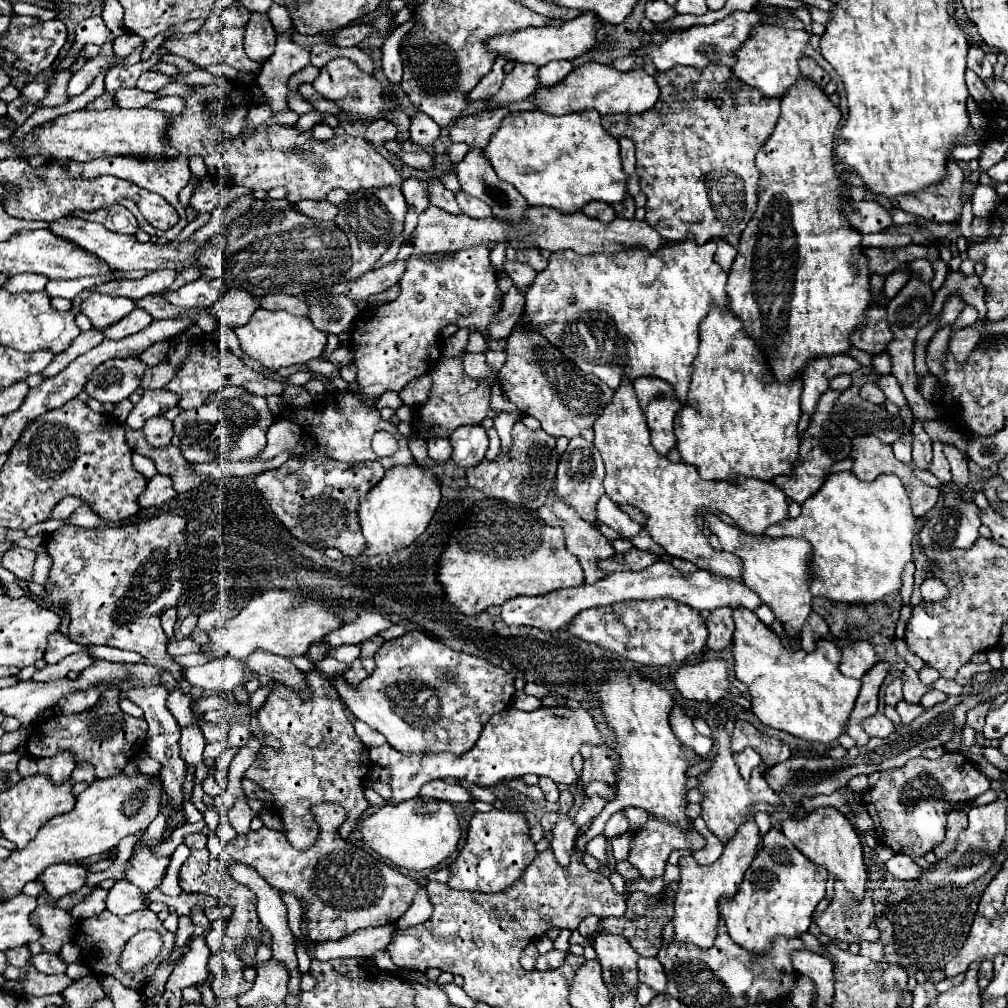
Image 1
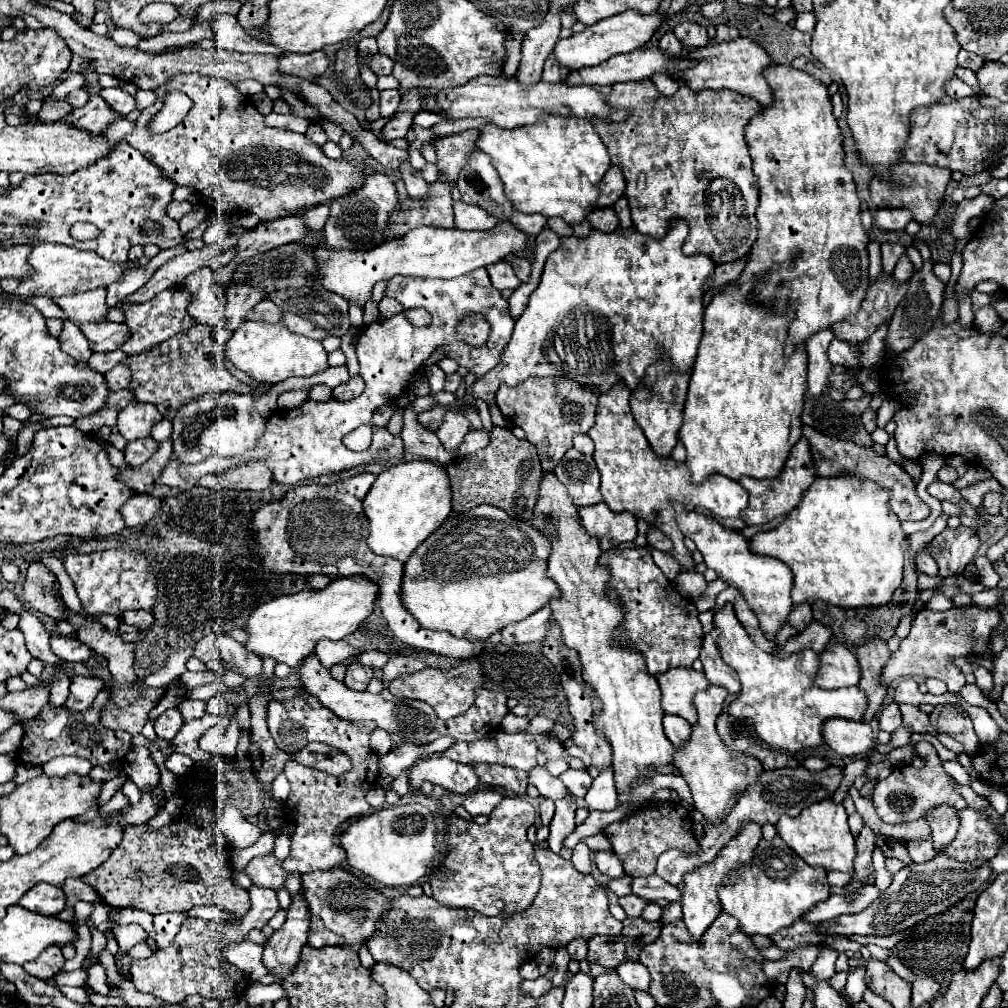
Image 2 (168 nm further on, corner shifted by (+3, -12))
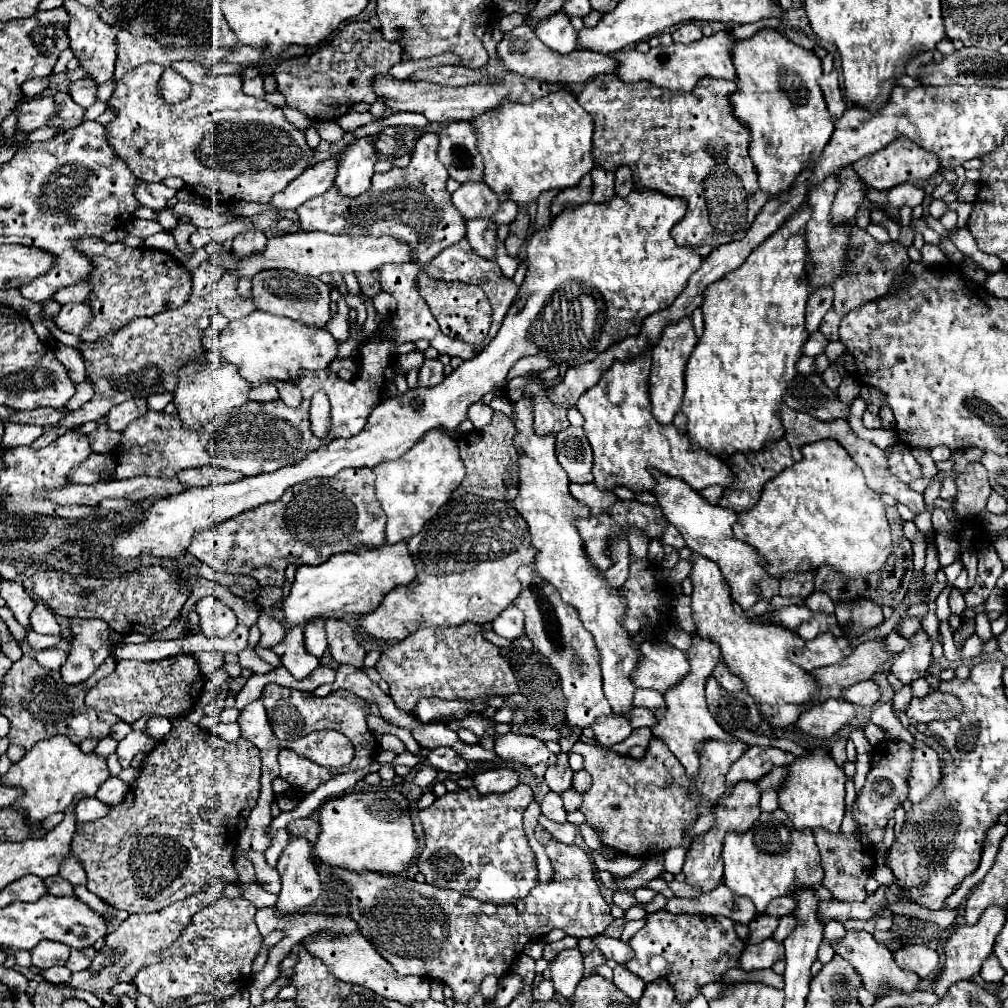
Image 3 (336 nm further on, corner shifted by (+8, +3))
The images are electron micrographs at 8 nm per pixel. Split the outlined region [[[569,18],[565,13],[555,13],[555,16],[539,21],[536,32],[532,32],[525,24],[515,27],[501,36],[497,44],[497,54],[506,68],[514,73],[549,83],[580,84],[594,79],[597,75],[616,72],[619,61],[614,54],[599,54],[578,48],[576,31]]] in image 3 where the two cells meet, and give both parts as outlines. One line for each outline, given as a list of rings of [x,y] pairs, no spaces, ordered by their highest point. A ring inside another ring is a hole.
[[[555,13],[555,16],[538,22],[537,37],[543,44],[558,53],[571,53],[578,49],[576,31],[565,13]]]
[[[521,24],[506,35],[501,36],[501,40],[497,44],[497,54],[501,57],[506,68],[514,73],[536,80],[566,85],[588,82],[597,75],[614,73],[619,68],[619,61],[615,59],[614,54],[587,52],[582,48],[575,49],[571,53],[558,53],[558,51],[543,44],[536,32],[532,32],[531,28],[527,28],[525,24]]]

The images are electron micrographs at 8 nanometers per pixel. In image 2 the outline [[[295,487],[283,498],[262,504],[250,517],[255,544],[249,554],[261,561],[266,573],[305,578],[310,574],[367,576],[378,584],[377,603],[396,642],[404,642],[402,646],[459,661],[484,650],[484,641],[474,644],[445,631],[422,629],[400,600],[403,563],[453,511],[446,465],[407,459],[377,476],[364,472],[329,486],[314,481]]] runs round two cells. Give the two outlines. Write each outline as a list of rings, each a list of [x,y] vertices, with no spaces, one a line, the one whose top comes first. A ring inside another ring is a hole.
[[[407,459],[389,465],[377,475],[363,500],[369,522],[367,544],[376,555],[406,563],[416,548],[450,516],[452,489],[446,465],[425,459]]]
[[[364,472],[362,474],[356,474],[356,476],[352,476],[352,478],[348,478],[346,480],[341,480],[339,483],[330,484],[323,486],[322,484],[319,484],[317,482],[304,482],[303,484],[295,485],[296,488],[293,490],[289,490],[283,498],[279,500],[273,500],[269,501],[269,503],[264,503],[257,509],[254,513],[254,515],[251,515],[250,517],[250,529],[251,533],[254,534],[255,537],[255,544],[251,549],[249,550],[249,554],[253,555],[255,558],[259,559],[261,561],[262,569],[266,571],[266,573],[271,573],[272,575],[297,575],[307,578],[310,576],[310,574],[324,574],[326,576],[336,576],[336,577],[350,577],[350,576],[357,576],[357,575],[364,575],[370,578],[371,580],[374,580],[379,587],[379,596],[377,597],[377,603],[379,604],[379,608],[381,609],[381,612],[383,614],[384,620],[386,620],[386,623],[388,624],[388,628],[390,628],[391,632],[394,633],[394,637],[396,639],[396,642],[400,642],[402,640],[402,646],[407,646],[415,649],[417,653],[420,653],[420,650],[425,650],[424,653],[433,653],[434,655],[444,656],[452,659],[456,659],[459,661],[463,661],[465,659],[470,659],[470,657],[475,657],[481,651],[484,650],[484,641],[476,641],[474,644],[473,642],[463,640],[460,638],[455,638],[454,636],[450,635],[448,632],[445,631],[433,631],[428,629],[422,629],[420,627],[420,624],[416,621],[412,615],[406,609],[404,608],[404,605],[402,604],[400,600],[400,594],[401,594],[401,582],[403,578],[403,562],[400,562],[400,560],[396,560],[390,557],[382,557],[380,555],[374,554],[372,550],[370,550],[370,547],[367,544],[367,538],[369,535],[369,522],[368,518],[366,518],[366,515],[364,515],[364,509],[363,509],[363,500],[368,494],[368,491],[370,490],[372,484],[376,481],[377,476],[375,474],[370,474],[369,472]]]

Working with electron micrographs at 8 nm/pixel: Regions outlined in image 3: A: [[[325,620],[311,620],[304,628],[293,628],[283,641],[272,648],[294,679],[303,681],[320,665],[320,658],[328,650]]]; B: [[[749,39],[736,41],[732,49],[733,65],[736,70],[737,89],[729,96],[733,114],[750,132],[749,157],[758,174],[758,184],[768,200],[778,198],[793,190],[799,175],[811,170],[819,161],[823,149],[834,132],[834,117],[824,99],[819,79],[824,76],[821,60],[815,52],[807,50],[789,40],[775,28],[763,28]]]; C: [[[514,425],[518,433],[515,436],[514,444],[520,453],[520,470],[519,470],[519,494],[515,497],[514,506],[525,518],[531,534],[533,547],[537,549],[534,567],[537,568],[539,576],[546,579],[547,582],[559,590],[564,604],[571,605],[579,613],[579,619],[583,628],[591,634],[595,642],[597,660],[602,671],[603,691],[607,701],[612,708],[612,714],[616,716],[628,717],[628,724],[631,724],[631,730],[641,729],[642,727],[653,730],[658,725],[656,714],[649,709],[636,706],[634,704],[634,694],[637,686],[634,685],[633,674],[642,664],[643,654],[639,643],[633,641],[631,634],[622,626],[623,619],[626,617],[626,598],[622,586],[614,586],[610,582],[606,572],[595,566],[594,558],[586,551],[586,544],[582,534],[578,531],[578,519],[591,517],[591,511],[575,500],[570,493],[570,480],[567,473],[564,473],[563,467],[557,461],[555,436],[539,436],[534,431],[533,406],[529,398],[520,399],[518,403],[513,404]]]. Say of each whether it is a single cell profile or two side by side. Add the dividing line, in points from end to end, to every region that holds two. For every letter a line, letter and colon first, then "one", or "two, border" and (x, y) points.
A: two, border (304, 628), (304, 646), (319, 658)
B: one
C: one

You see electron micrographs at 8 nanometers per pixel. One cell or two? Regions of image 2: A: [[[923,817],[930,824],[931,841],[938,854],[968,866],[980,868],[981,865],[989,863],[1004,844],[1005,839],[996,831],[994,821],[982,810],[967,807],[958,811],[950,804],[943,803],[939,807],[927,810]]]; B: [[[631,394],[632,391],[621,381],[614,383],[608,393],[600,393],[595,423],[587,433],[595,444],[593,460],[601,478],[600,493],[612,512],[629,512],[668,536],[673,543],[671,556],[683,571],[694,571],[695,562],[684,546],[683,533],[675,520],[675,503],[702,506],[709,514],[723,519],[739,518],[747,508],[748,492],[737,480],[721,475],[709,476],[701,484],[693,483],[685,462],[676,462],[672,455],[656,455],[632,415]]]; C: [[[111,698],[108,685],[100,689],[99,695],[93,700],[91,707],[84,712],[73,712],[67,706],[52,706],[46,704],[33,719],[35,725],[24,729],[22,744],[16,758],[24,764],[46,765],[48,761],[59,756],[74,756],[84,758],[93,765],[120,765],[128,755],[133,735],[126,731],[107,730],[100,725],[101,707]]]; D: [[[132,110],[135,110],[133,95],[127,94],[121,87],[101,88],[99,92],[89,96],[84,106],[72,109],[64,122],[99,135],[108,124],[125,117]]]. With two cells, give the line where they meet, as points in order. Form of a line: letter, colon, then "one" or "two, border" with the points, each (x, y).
A: two, border (959, 811), (958, 828), (953, 838), (937, 851)
B: one
C: one
D: two, border (97, 93), (113, 111), (121, 116)

